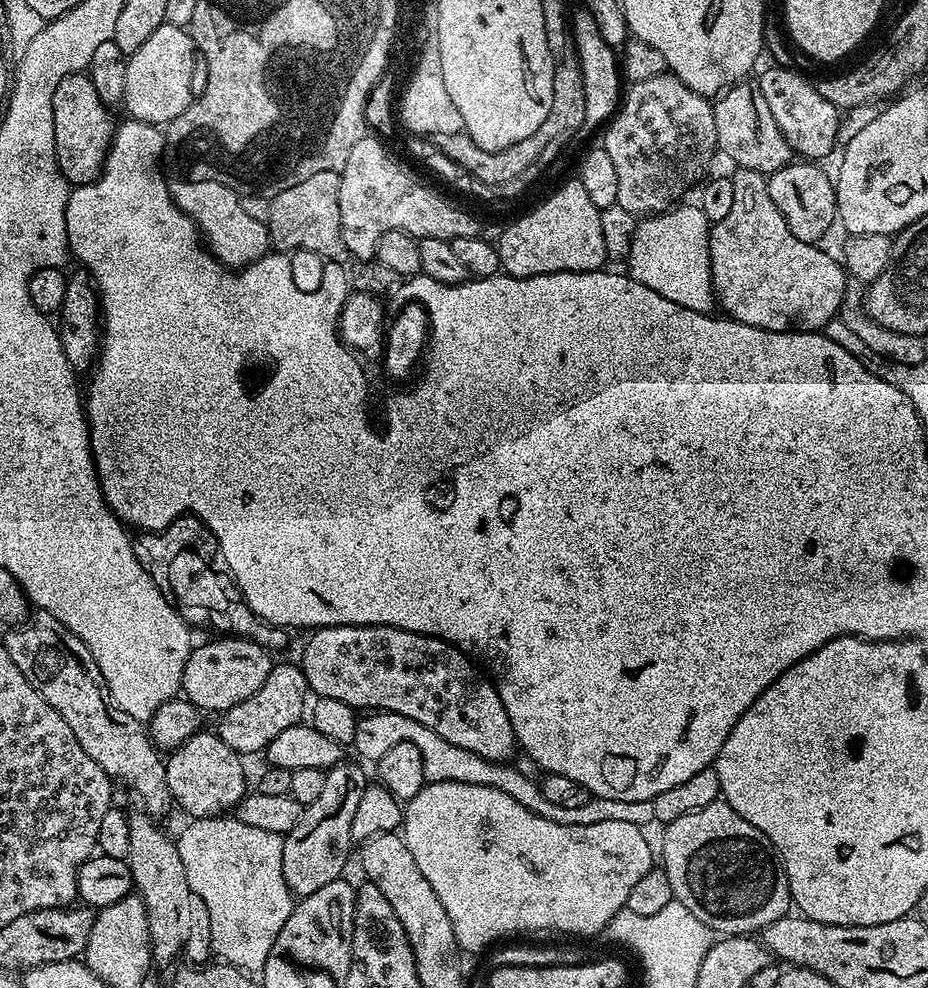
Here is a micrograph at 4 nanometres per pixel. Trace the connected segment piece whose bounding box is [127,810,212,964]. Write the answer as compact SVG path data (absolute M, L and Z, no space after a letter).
M143 810L128 812L130 822L130 854L127 861L130 866L132 883L135 891L144 900L146 918L150 926L152 939L152 955L157 961L164 964L171 962L175 956L184 955L188 962L204 962L209 959L212 952L212 935L210 934L210 914L206 910L206 902L190 890L190 882L186 882L186 870L182 867L182 858L176 849L176 840L168 837L159 828L157 821Z

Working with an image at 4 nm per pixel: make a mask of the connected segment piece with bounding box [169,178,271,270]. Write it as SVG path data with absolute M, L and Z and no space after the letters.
M187 178L169 183L169 192L174 204L178 205L195 223L203 239L216 259L225 267L234 270L248 267L268 254L271 240L267 224L258 222L246 213L240 202L241 195L220 182L198 182Z

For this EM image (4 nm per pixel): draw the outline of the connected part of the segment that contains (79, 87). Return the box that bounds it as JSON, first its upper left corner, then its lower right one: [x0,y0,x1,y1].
[54,72,114,185]

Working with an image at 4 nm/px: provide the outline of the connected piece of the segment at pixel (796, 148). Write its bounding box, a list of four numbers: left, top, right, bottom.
[758,66,842,162]

